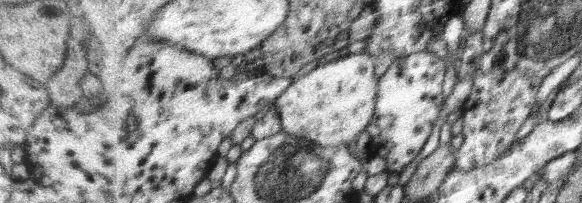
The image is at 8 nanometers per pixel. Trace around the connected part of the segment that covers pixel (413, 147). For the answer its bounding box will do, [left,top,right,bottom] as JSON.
[368,55,448,173]

